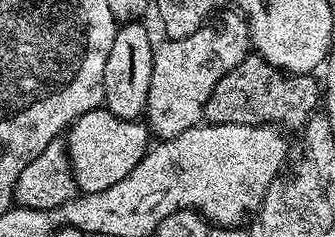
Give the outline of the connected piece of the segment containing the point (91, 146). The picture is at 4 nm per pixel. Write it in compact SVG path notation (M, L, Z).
M101 106L82 114L70 125L66 132L66 143L68 161L72 164L77 189L81 193L101 192L110 190L110 186L114 186L114 182L122 182L122 178L126 178L126 174L130 174L130 170L134 170L134 166L138 166L138 162L142 162L142 158L150 147L150 131L147 123L140 120L123 120L110 114L107 108Z

